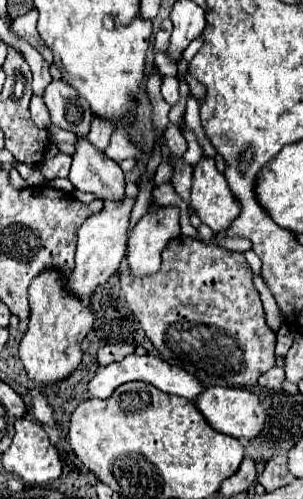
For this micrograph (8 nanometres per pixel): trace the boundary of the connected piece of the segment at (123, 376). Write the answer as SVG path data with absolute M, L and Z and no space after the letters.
M129 354L125 356L121 362L113 362L113 364L107 364L107 366L101 366L95 376L91 378L89 382L89 394L95 396L95 398L109 398L113 394L113 390L125 382L133 382L133 380L141 380L141 382L147 382L147 384L153 384L155 388L167 392L167 394L177 394L177 396L183 396L187 400L193 400L201 390L203 386L199 384L199 380L195 376L191 376L189 372L177 368L177 366L171 366L167 364L165 360L157 358L157 356L139 356L139 354Z

